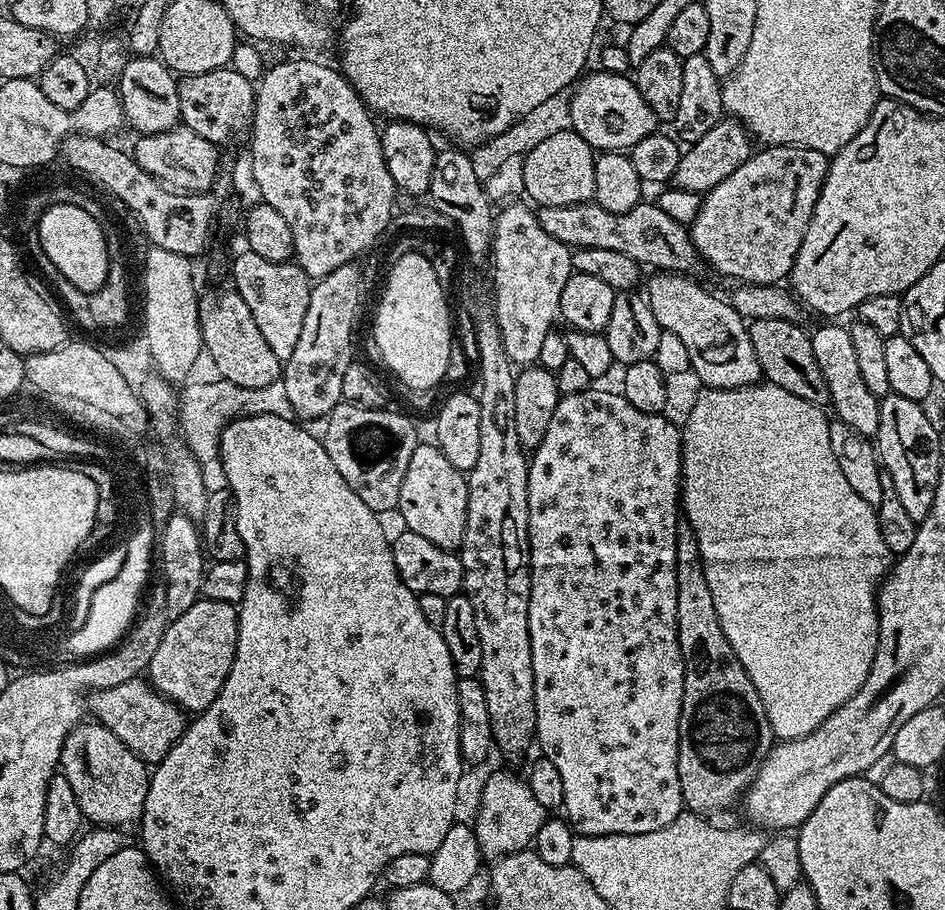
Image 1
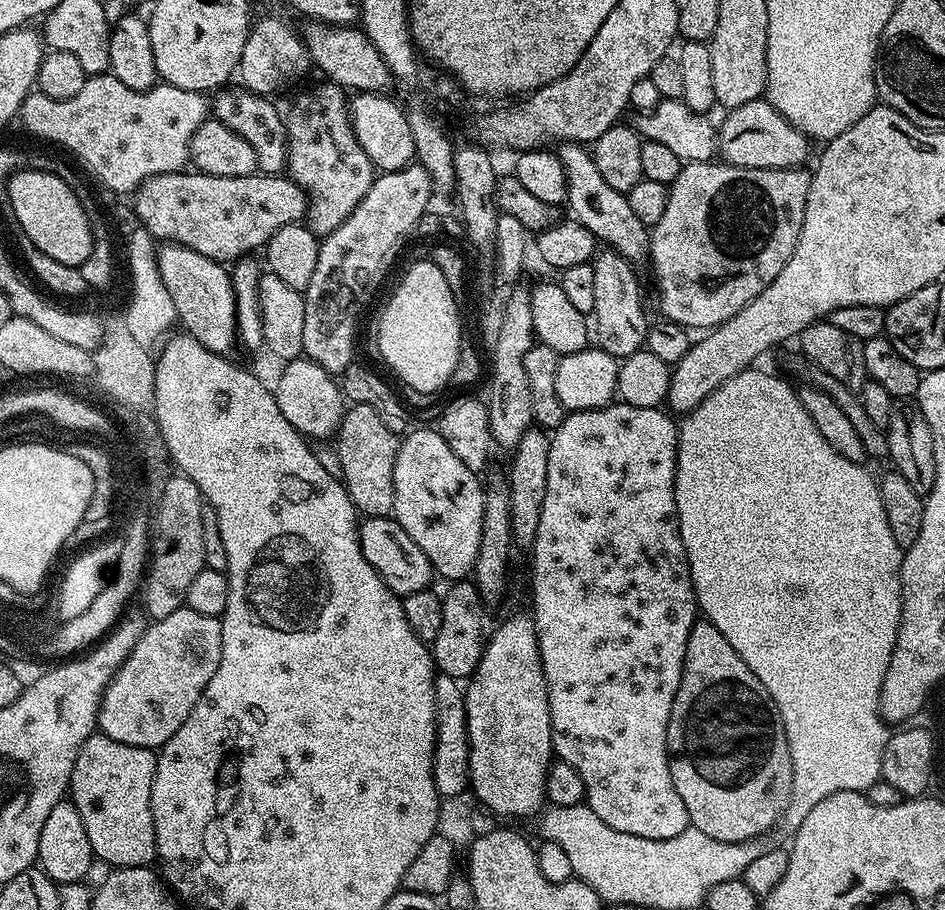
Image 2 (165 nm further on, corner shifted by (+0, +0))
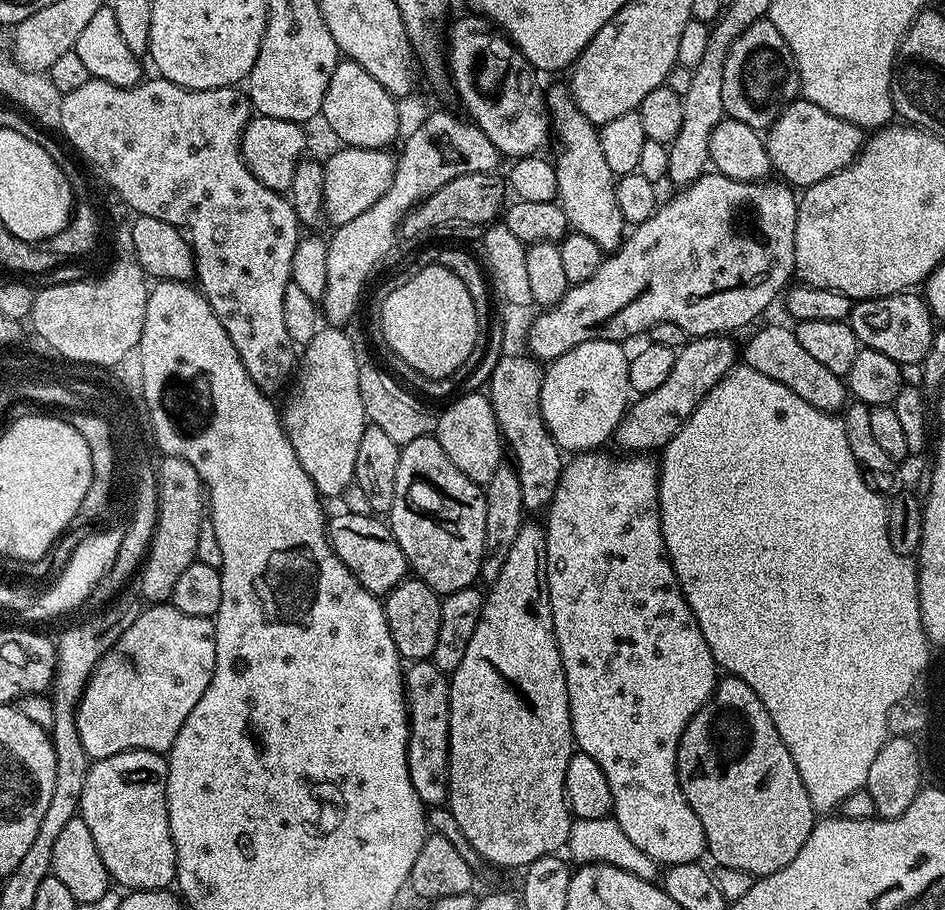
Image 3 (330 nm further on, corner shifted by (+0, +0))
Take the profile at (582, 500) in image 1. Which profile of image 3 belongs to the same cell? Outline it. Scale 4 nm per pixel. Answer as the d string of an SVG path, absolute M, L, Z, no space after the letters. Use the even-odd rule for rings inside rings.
M593 450L573 455L565 463L556 493L548 504L546 515L546 578L550 606L554 614L554 634L558 638L558 650L562 658L562 666L566 674L566 690L570 702L570 718L572 719L572 738L575 747L581 752L590 754L598 766L602 766L602 774L606 774L606 782L610 782L612 795L612 816L622 826L622 834L642 850L660 866L673 864L695 864L706 852L702 822L698 822L698 814L686 802L686 794L682 794L682 786L678 782L676 763L678 762L678 746L686 726L698 714L718 683L718 665L712 657L710 646L682 594L680 584L674 574L674 566L668 557L666 542L662 538L662 522L660 521L660 470L657 461L648 454L620 454L607 456L607 451Z

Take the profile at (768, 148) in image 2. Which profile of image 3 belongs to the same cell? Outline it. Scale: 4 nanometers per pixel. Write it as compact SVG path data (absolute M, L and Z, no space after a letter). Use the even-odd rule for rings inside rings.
M797 98L787 105L763 137L773 169L777 173L780 171L785 176L781 177L789 185L800 190L822 182L822 178L830 178L830 174L853 164L864 147L865 139L865 129L803 98Z

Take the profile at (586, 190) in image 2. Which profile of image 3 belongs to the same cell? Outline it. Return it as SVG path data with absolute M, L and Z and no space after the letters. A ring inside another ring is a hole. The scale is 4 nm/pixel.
M467 14L468 16L460 16L456 21L451 21L450 27L446 32L446 55L448 58L448 75L450 77L451 87L456 88L456 92L460 95L460 100L464 103L464 108L469 112L467 115L470 117L471 123L478 125L482 130L482 134L486 134L486 138L490 138L490 142L494 142L494 146L500 151L501 157L504 158L519 158L522 156L533 155L534 150L540 150L547 140L550 140L550 121L548 118L548 106L546 103L545 93L540 92L540 88L536 85L538 79L537 73L526 63L524 55L516 49L515 44L503 34L497 34L495 31L483 32L486 27L485 21L479 15Z

